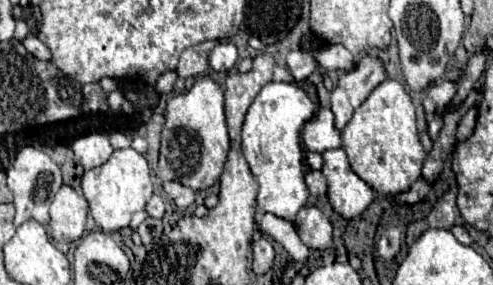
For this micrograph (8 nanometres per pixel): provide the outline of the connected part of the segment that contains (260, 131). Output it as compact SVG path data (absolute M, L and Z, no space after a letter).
M268 82L250 104L242 126L242 152L260 184L256 200L262 212L294 220L298 210L306 204L308 188L304 184L304 150L300 130L314 116L314 110L316 106L308 94L286 82Z

